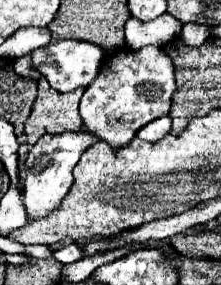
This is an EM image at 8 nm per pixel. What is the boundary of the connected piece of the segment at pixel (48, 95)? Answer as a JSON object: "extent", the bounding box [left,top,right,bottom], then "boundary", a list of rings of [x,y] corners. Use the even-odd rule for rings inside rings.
{"extent":[26,78,82,146],"boundary":[[[46,78],[38,80],[38,96],[32,106],[32,114],[26,120],[26,136],[28,144],[34,146],[44,134],[60,134],[66,130],[82,130],[82,118],[78,114],[78,102],[82,98],[82,88],[70,94],[58,94],[46,82]]]}

